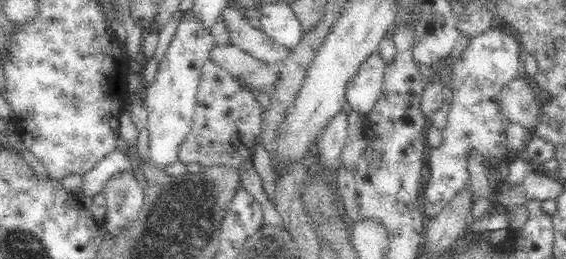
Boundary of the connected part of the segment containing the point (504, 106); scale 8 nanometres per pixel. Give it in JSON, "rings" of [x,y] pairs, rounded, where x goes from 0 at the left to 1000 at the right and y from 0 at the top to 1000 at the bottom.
{"rings":[[[924,290],[903,309],[882,351],[876,378],[883,444],[899,475],[913,471],[928,490],[936,517],[954,444],[956,398],[945,371]]]}

